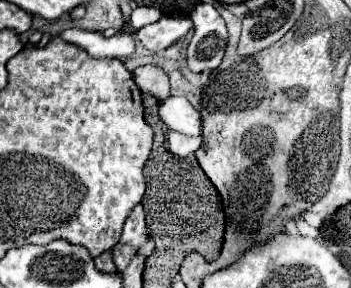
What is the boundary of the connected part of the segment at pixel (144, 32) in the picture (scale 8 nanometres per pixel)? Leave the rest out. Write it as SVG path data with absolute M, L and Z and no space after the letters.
M162 17L156 23L150 23L142 27L136 35L138 41L148 51L164 51L172 43L176 43L180 37L184 37L192 29L192 21L188 17Z

